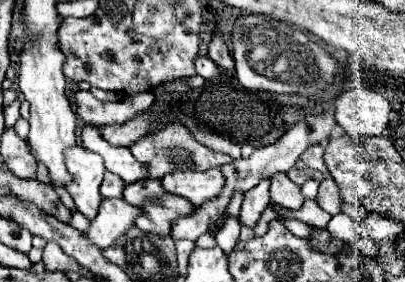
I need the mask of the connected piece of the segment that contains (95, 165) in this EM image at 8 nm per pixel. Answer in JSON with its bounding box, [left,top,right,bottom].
[63,146,105,218]

